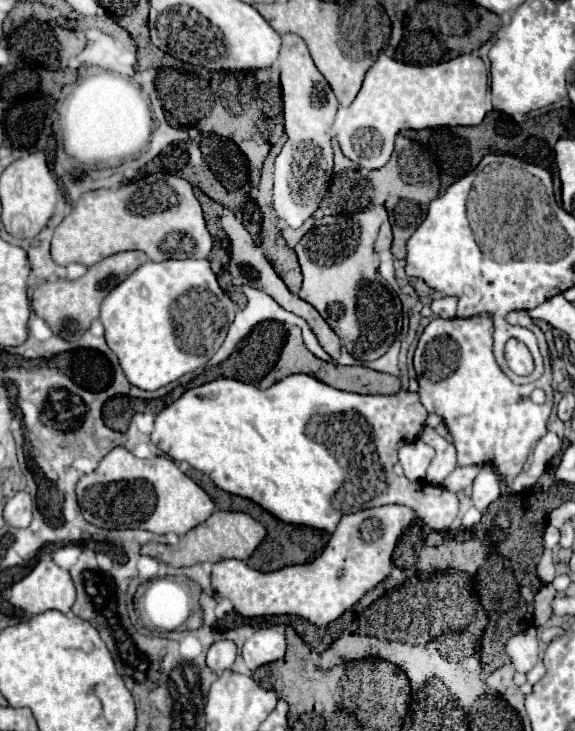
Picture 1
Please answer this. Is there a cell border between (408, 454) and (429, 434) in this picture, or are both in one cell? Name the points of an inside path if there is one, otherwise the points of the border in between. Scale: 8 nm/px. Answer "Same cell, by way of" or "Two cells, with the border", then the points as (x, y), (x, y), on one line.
Two cells, with the border (420, 439), (435, 450), (435, 456), (425, 475), (425, 481)

